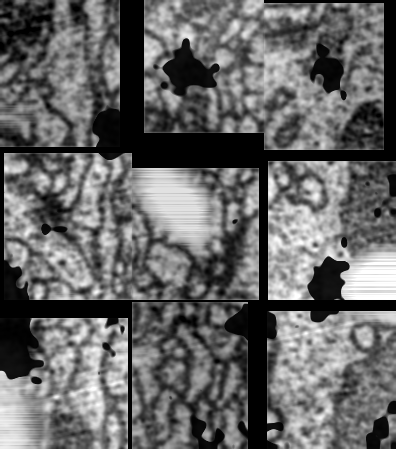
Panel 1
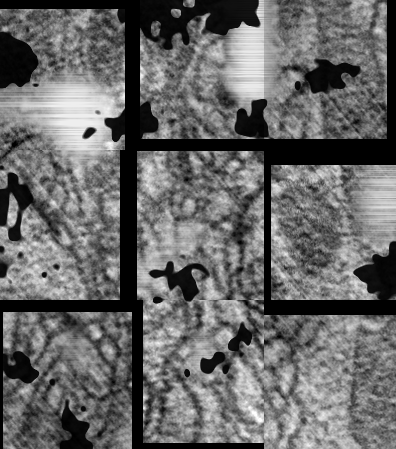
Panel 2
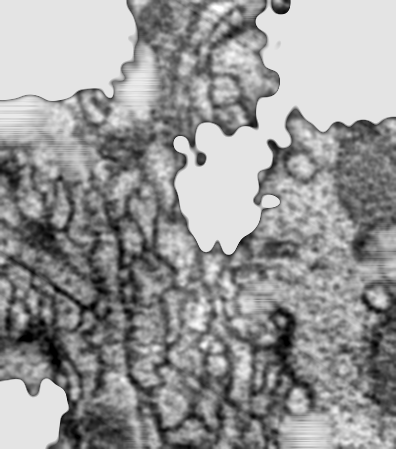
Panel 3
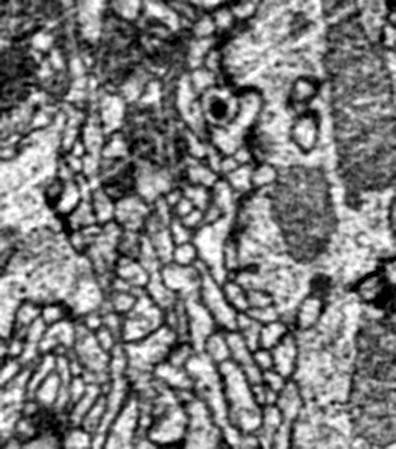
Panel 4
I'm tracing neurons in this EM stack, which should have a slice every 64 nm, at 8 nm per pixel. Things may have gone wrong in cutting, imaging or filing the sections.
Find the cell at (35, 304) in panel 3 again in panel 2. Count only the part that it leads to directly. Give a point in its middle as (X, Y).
(39, 339)

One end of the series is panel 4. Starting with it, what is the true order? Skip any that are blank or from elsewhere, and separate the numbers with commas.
4, 2, 1, 3

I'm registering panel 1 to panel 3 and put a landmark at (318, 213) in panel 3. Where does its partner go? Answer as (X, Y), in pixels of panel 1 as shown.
(322, 244)

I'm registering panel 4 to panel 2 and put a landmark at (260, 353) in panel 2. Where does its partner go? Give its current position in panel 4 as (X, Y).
(249, 360)

